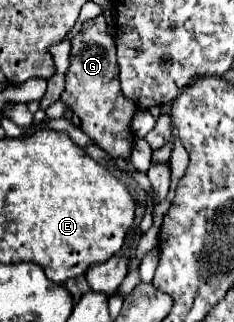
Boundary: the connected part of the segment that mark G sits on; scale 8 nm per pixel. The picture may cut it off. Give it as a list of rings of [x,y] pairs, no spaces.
[[[98,16],[86,22],[78,36],[72,38],[70,70],[66,74],[66,88],[62,92],[62,102],[66,102],[72,112],[80,118],[80,128],[100,146],[108,156],[130,160],[134,138],[130,132],[132,114],[138,110],[136,104],[130,104],[122,96],[118,84],[118,66],[114,56],[114,38],[106,32],[108,24],[104,16]]]

